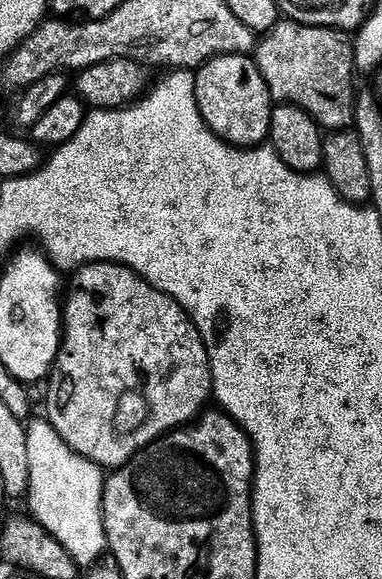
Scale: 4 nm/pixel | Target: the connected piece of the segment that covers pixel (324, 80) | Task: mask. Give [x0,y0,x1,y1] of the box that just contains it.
[252,21,356,132]

